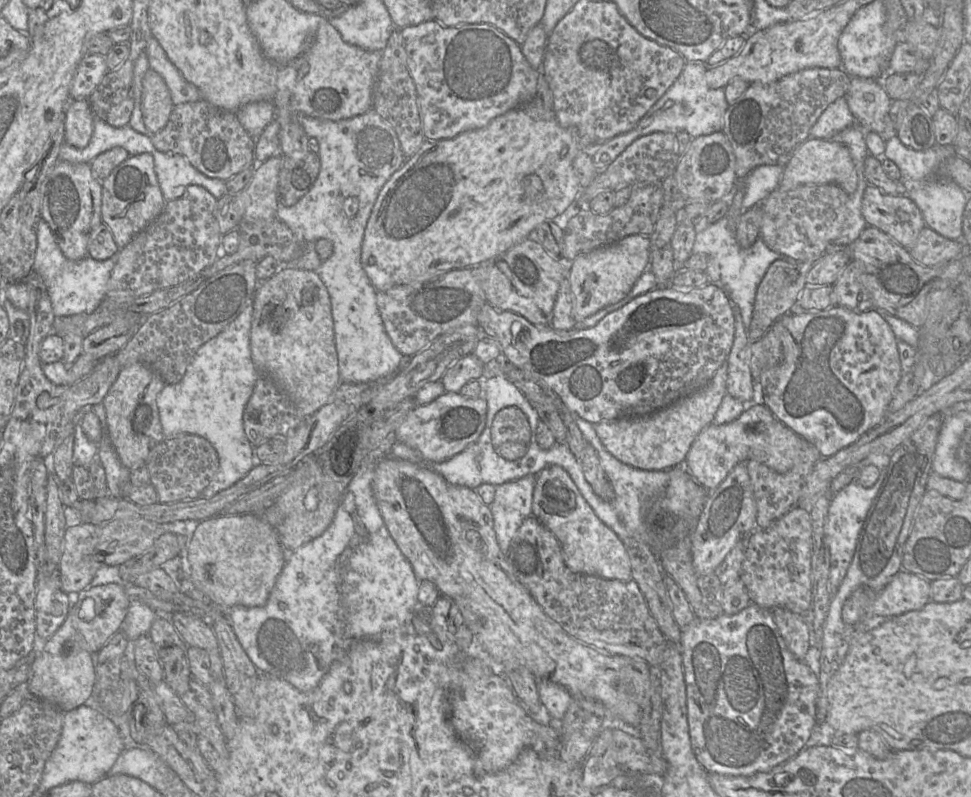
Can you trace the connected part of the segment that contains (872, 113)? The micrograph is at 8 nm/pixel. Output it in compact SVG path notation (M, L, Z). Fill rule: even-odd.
M851 77L845 96L857 125L864 131L878 133L885 141L897 135L890 119L892 100L881 80Z

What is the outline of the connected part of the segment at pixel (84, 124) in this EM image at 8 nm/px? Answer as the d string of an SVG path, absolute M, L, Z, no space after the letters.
M87 99L71 100L64 122L64 141L75 148L85 148L92 137L95 117Z

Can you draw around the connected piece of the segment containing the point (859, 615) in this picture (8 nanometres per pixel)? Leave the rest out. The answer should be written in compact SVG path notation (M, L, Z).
M901 569L877 596L869 590L855 591L843 605L842 619L847 624L855 625L872 617L895 617L909 611L919 610L929 601L930 581Z

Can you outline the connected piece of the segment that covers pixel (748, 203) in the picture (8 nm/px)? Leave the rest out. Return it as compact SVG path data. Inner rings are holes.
M761 165L750 172L743 180L738 181L742 185L745 194L742 201L743 209L750 209L754 205L763 202L780 183L784 166Z

